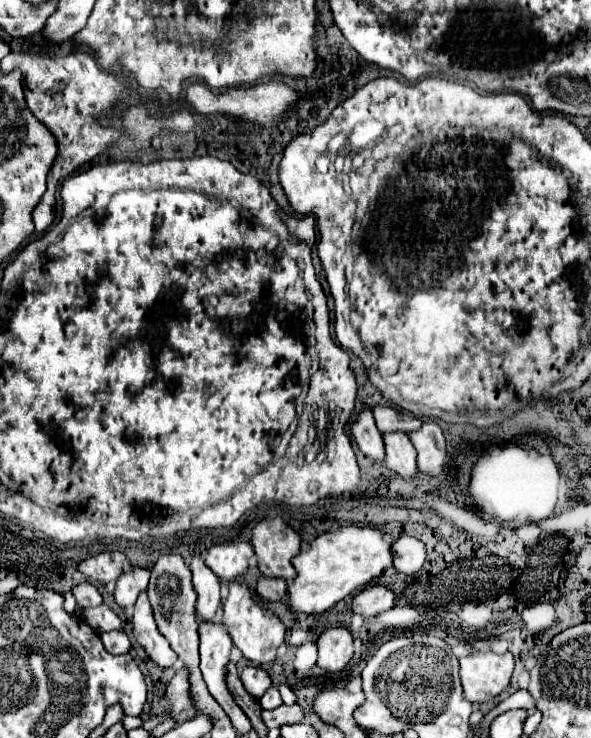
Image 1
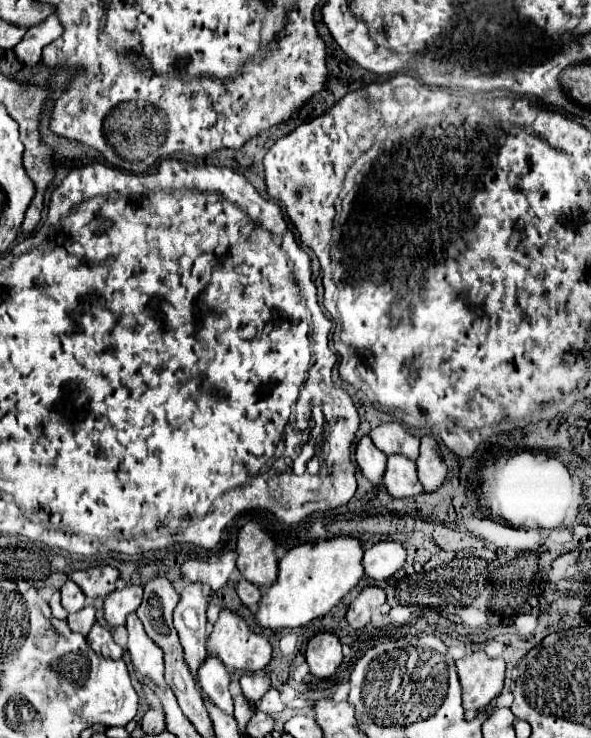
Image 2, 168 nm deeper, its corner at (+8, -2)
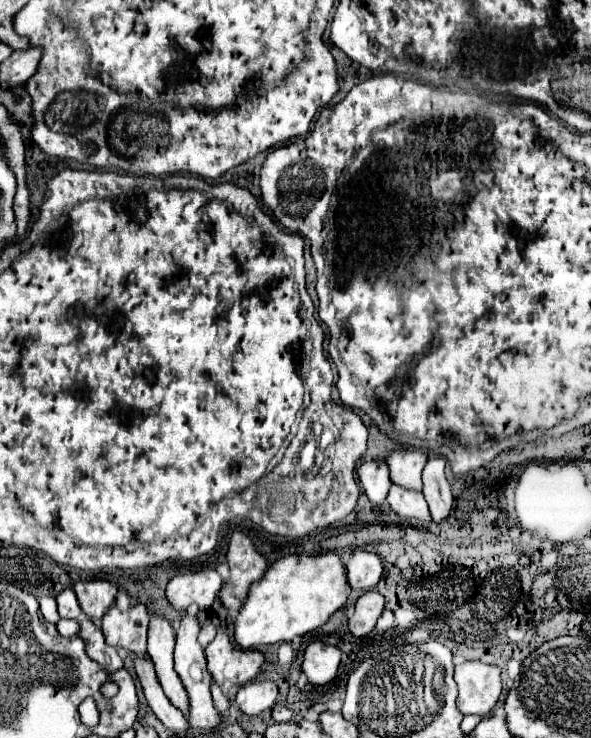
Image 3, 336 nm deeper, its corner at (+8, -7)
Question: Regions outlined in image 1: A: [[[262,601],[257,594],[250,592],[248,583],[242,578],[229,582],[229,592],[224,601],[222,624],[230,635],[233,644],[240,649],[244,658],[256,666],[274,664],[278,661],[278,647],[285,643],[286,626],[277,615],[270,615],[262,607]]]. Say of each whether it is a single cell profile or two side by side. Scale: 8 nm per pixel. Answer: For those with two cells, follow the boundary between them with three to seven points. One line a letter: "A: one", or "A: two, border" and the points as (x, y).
A: one

